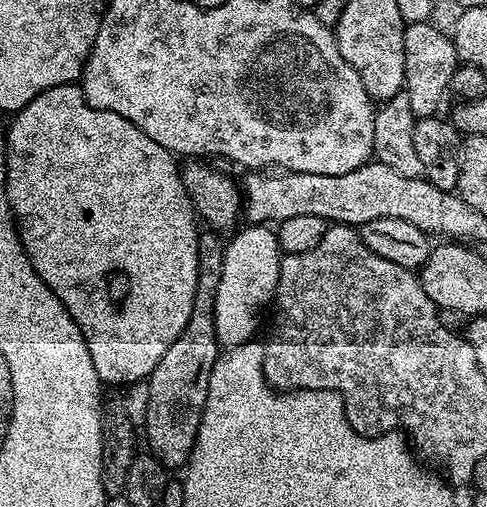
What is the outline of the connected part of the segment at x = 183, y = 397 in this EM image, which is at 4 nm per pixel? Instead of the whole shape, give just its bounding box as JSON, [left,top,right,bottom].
[143,230,226,470]

